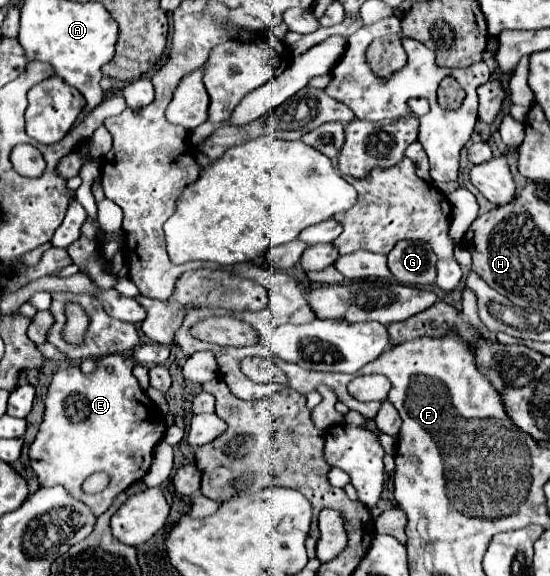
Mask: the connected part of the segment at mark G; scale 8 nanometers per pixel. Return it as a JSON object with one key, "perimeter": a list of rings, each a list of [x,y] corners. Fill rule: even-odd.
{"perimeter":[[[398,242],[388,254],[388,268],[400,284],[434,284],[436,254],[426,242]]]}

